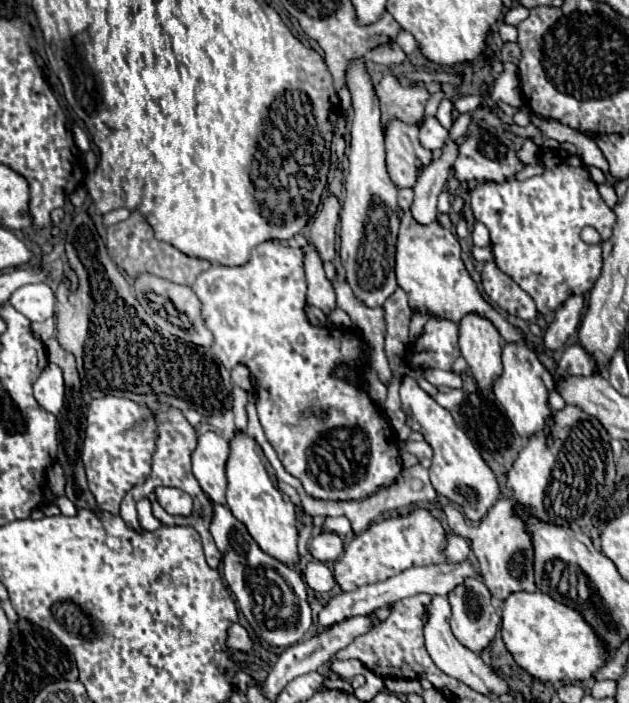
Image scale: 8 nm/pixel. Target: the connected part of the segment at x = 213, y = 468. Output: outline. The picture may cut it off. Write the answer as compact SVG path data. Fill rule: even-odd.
M206 431L198 437L198 447L196 451L192 453L192 473L194 477L198 479L202 491L218 505L226 505L226 487L228 487L228 481L226 481L226 473L224 473L224 465L228 461L228 453L230 453L230 445L226 439L222 439L220 435L212 433L212 431Z

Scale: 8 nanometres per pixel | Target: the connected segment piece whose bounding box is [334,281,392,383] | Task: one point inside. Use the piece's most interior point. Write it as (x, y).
(369, 321)

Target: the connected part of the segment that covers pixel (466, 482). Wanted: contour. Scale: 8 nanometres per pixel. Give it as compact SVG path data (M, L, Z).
M406 377L400 385L400 401L402 409L406 411L406 423L412 431L422 433L424 441L432 445L434 457L430 467L430 481L442 497L446 497L450 503L454 503L458 509L462 509L464 517L472 523L478 523L486 517L490 507L502 497L498 479L494 471L488 467L488 463L482 459L480 451L474 447L474 443L468 439L468 435L454 423L448 409L438 405L426 391L418 387L418 383L412 377Z

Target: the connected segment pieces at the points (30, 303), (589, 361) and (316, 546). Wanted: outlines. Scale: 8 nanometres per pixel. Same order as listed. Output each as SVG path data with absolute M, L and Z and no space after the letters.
M32 283L16 289L8 303L30 321L44 321L54 317L56 297L46 283Z
M580 345L566 347L558 365L560 365L560 373L568 373L568 375L592 375L592 373L596 373L596 359L592 357L592 353L588 353Z
M322 531L308 543L308 551L312 553L314 559L318 559L322 563L332 563L340 557L344 547L342 547L342 539L336 533Z

